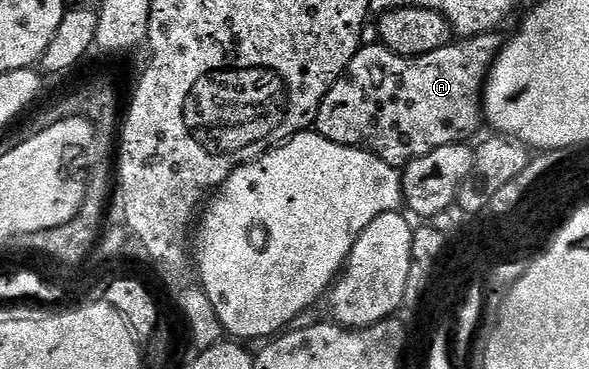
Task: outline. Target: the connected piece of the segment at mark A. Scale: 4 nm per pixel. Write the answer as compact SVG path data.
M490 32L474 38L462 38L418 58L400 58L380 44L362 45L351 64L341 73L339 81L321 101L315 123L316 133L335 144L369 150L379 156L379 160L398 168L405 167L419 156L427 156L427 152L435 152L435 148L464 143L483 126L485 79L489 77L489 69L503 45L503 38L499 35Z

